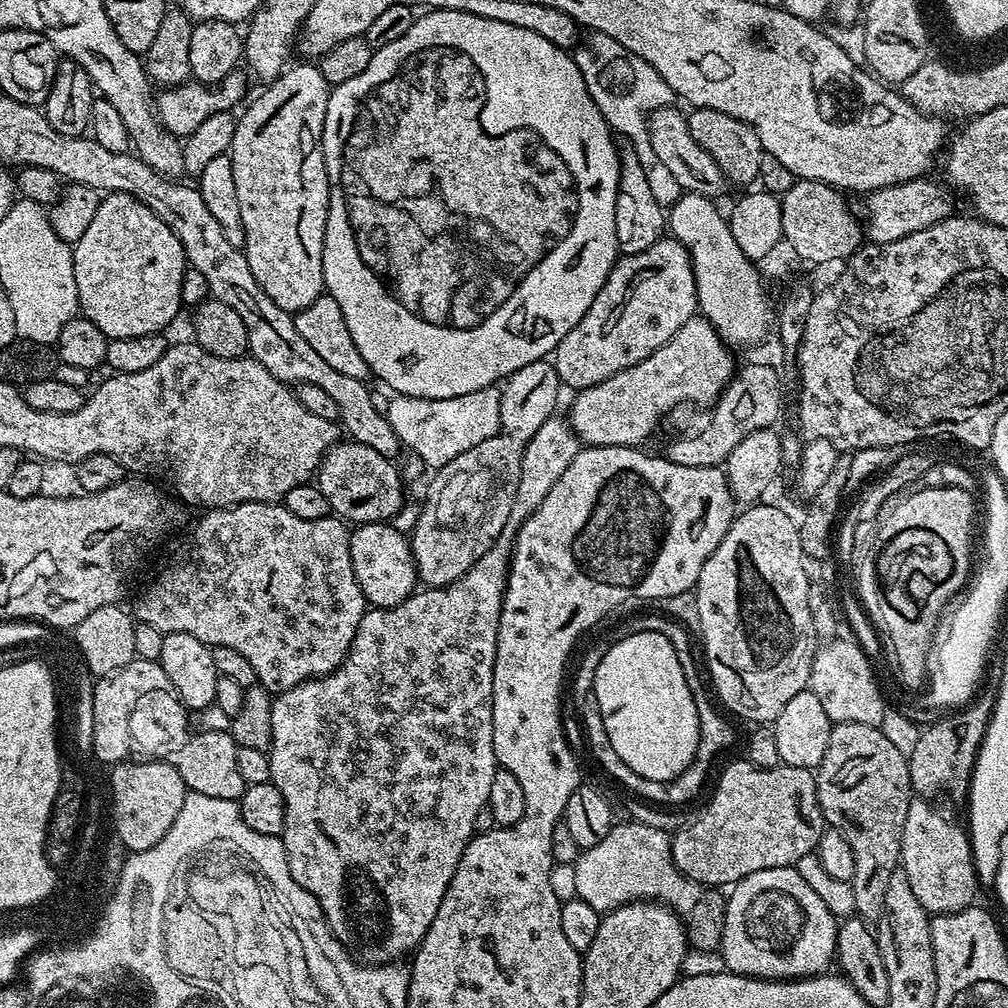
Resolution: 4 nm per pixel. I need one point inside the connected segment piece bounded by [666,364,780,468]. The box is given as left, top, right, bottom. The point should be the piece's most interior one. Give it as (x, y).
(751, 401)

